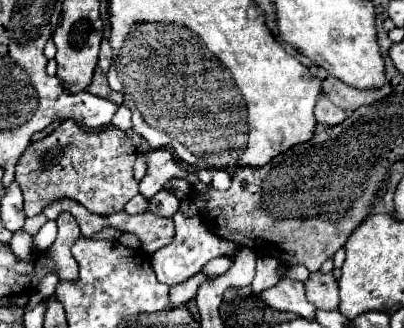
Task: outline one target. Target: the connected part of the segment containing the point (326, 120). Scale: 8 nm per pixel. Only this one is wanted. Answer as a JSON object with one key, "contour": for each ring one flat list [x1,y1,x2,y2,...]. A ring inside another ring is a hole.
{"contour":[[320,95,318,103,316,103,316,107,314,107,314,113,316,113,316,121,318,121,318,123,324,123,324,125,342,123,344,117,346,117,346,113,344,113,340,107,332,105,326,95]]}

